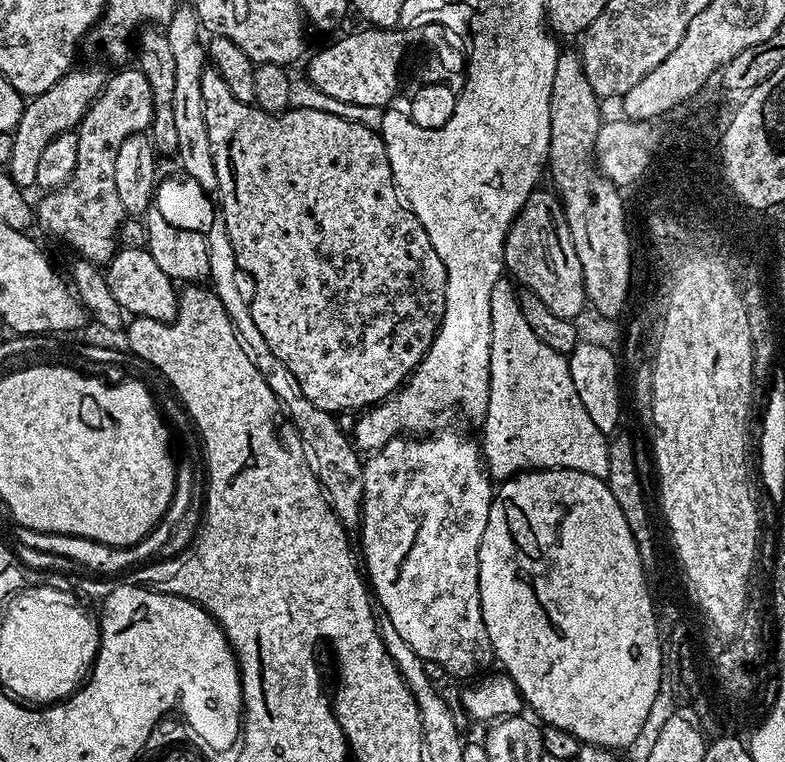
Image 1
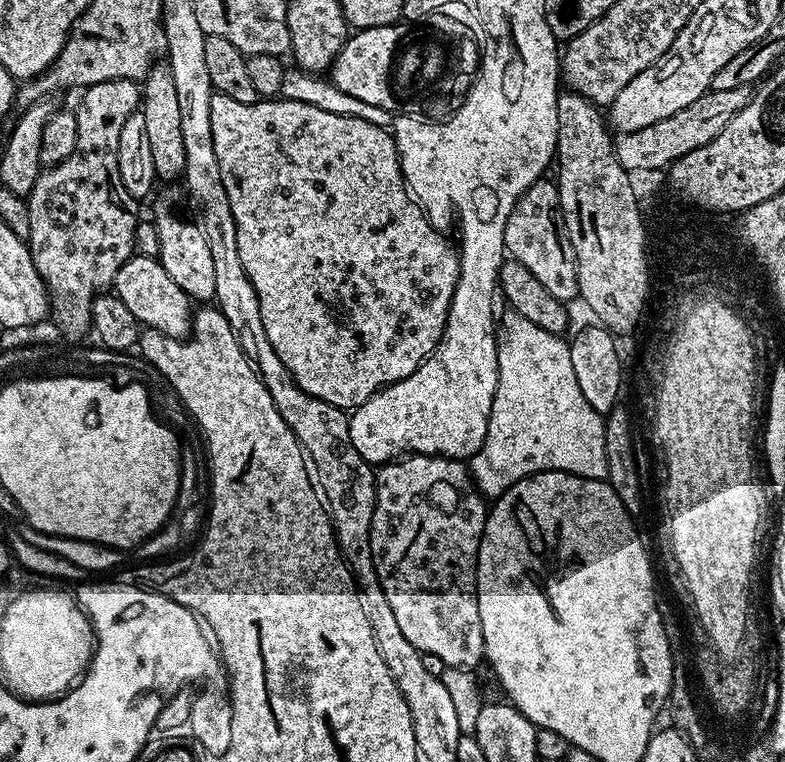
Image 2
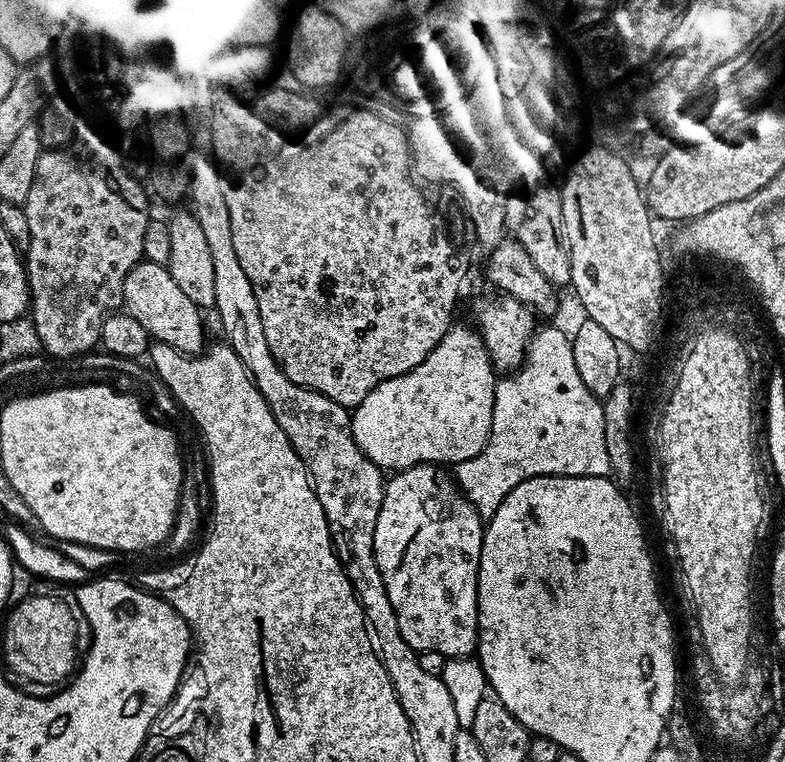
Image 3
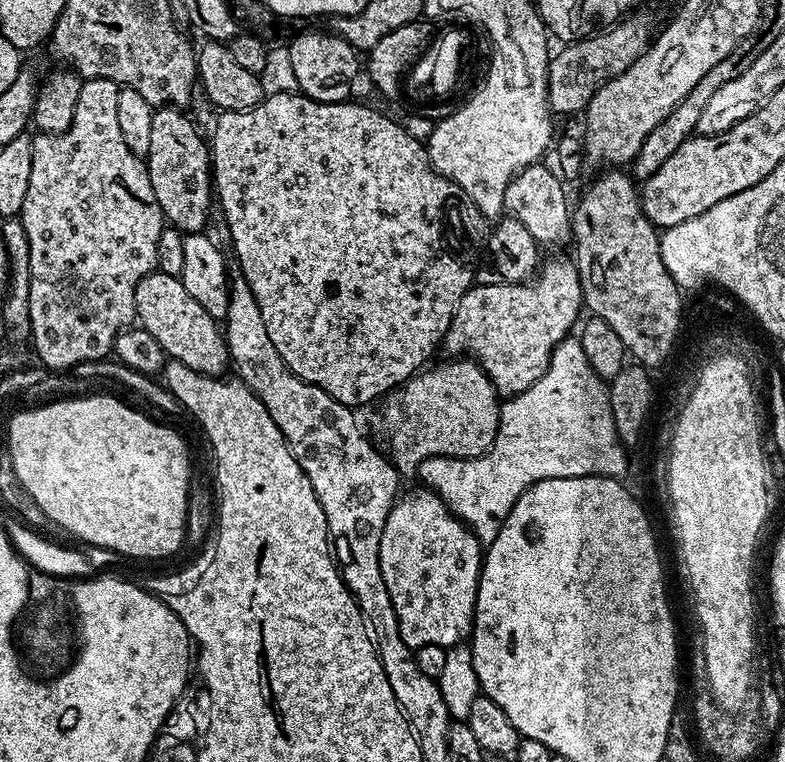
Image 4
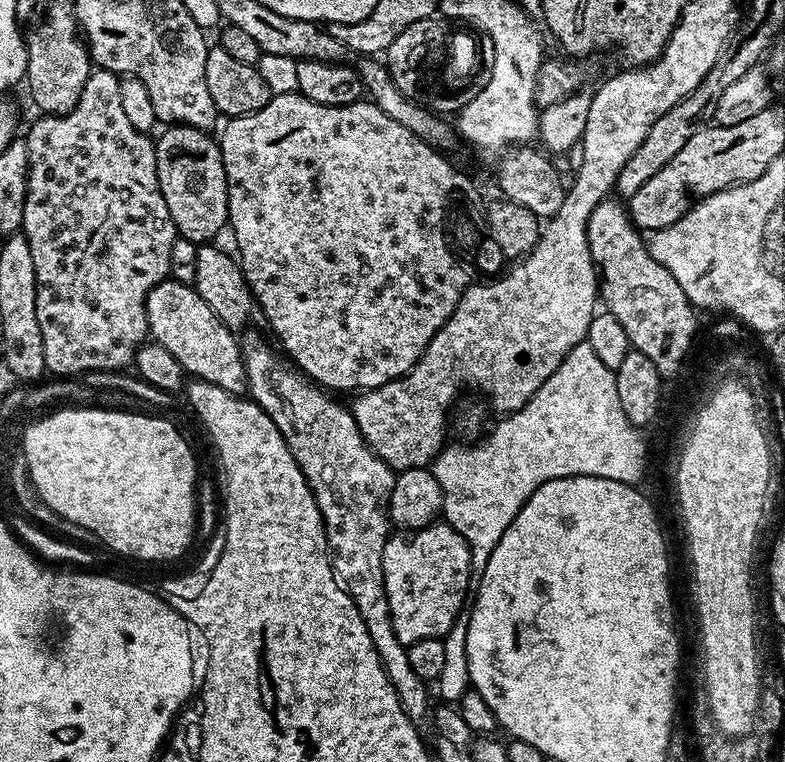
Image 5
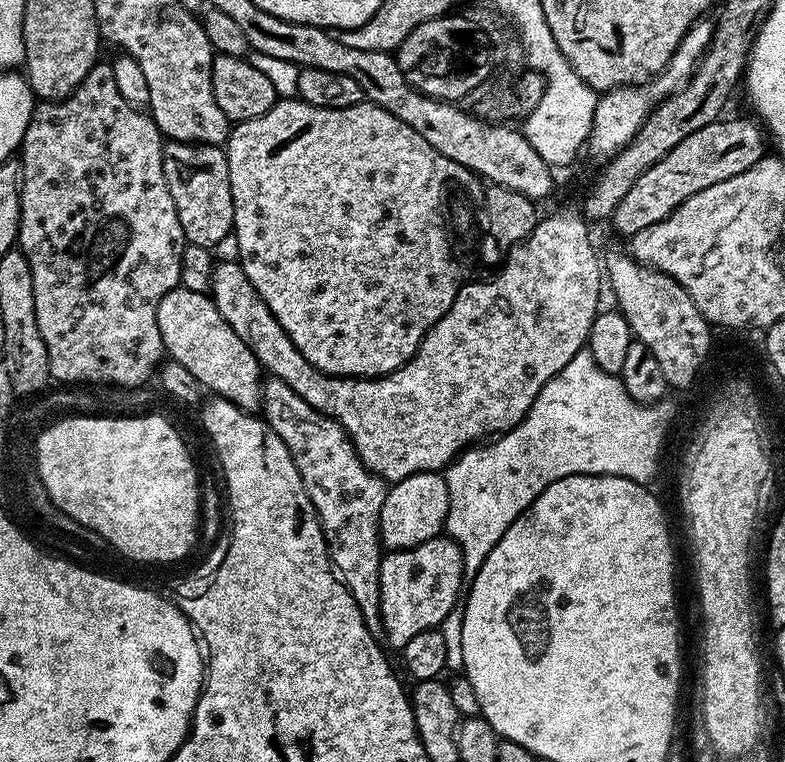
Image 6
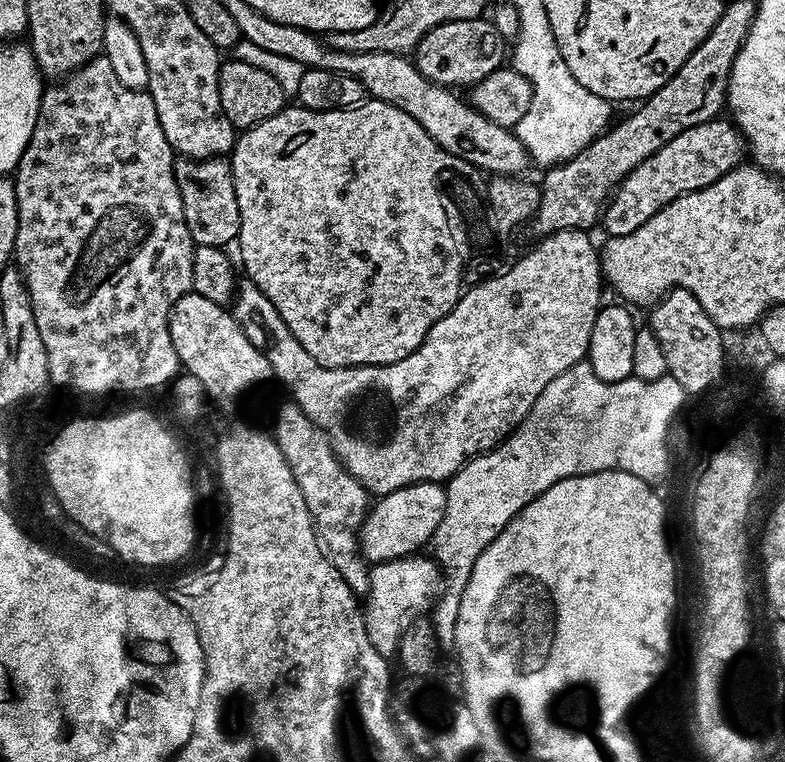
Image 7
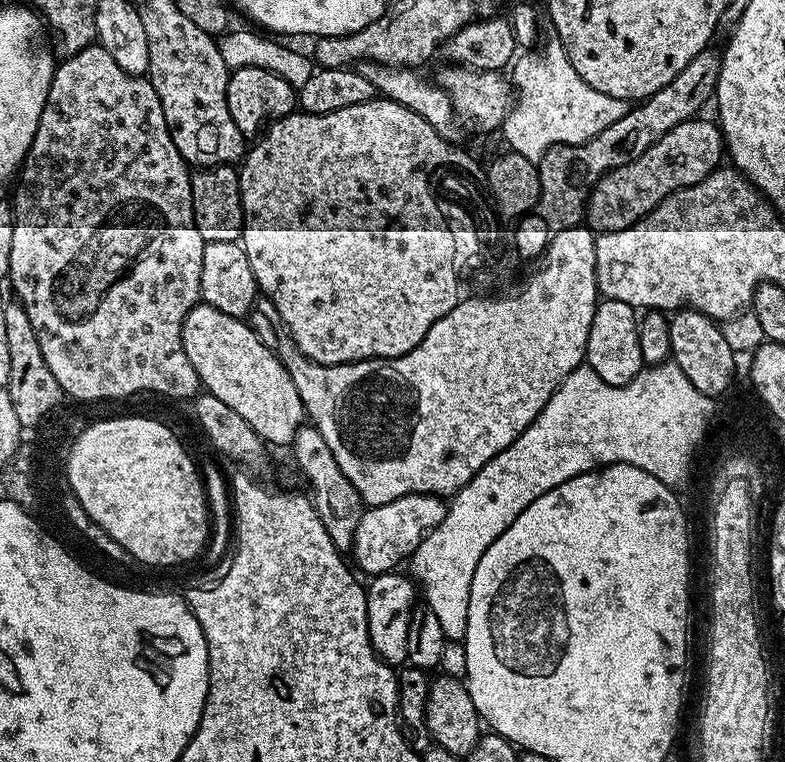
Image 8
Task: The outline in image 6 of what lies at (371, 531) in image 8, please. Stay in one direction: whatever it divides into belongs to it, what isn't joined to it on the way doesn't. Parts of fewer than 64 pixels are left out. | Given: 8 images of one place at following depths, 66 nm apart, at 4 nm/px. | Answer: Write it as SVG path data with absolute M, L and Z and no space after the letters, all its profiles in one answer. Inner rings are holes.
M419 472L395 481L382 502L380 543L385 549L413 548L445 531L448 522L450 494L440 472Z

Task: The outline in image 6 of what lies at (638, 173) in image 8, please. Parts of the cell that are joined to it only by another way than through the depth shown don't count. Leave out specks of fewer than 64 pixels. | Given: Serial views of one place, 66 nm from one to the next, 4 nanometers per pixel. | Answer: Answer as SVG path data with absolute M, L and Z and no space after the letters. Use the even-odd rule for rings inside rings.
M721 118L712 124L702 126L702 130L694 130L690 138L682 138L662 162L654 162L630 191L624 195L622 202L612 212L610 224L624 238L638 234L638 230L646 230L646 226L654 226L654 222L662 222L674 209L686 202L690 194L698 194L698 190L706 190L706 186L714 186L714 182L726 182L726 178L734 178L734 174L742 174L742 170L750 170L766 155L766 136L761 125L755 119L727 120Z

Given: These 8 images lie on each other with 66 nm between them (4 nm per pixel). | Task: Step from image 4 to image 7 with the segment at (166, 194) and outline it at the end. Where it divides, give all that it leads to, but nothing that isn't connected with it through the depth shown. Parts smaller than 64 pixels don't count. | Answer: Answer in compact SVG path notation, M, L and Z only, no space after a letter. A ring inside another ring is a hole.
M180 158L176 161L176 181L182 194L182 214L186 214L186 226L190 230L193 245L212 246L227 249L227 244L240 234L240 215L238 214L238 194L234 194L232 166L227 159L194 160Z

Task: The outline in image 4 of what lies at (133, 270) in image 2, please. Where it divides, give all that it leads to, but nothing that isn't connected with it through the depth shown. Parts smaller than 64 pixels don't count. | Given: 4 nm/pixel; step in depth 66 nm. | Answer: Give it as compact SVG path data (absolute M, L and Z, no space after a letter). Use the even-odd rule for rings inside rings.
M159 270L151 272L138 282L134 302L139 327L154 336L166 357L207 376L223 377L227 373L224 371L229 371L228 343L224 340L221 325L213 316L206 314L206 310L202 310L190 294L186 294L186 286L179 276Z

